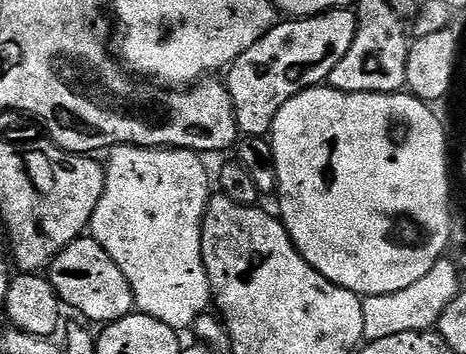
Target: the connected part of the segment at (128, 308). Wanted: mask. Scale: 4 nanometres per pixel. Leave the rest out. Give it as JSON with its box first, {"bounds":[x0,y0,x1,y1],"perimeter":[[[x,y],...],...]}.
{"bounds":[47,240,135,325],"perimeter":[[[72,240],[49,264],[47,275],[62,305],[69,307],[70,304],[75,311],[82,312],[90,325],[114,324],[119,318],[132,316],[135,311],[133,291],[127,278],[123,278],[123,270],[115,266],[111,254],[107,254],[97,240]]]}

